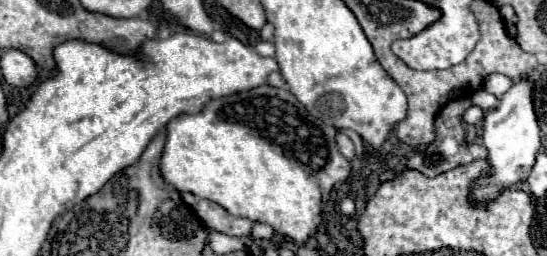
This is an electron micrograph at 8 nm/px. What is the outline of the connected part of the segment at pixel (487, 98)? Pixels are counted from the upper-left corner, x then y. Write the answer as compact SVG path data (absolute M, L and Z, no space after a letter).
M477 90L477 92L471 96L471 102L473 102L475 106L479 106L481 110L485 110L485 112L497 106L497 98L495 98L493 94L485 92L485 90Z

